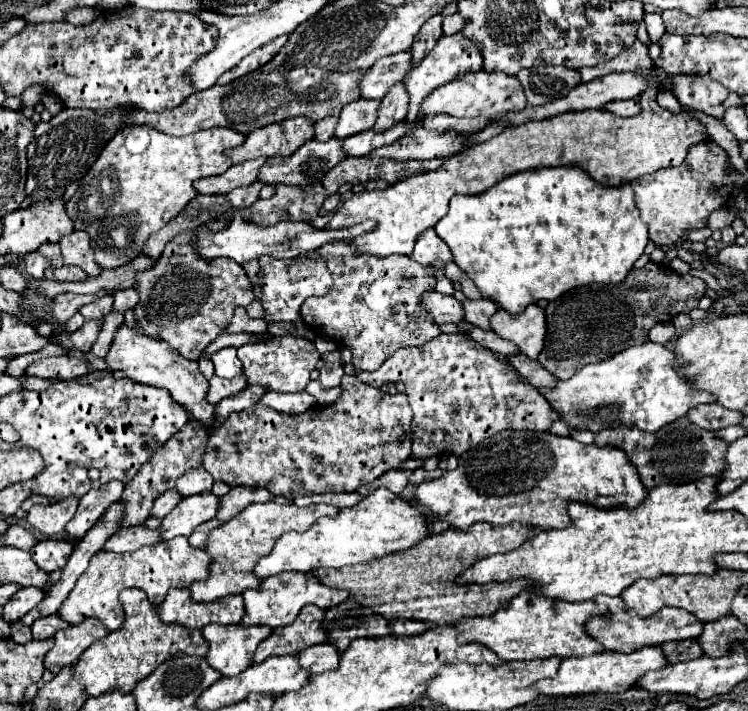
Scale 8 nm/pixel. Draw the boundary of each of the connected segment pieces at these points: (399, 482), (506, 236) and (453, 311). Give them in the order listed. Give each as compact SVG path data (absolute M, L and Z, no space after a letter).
M396 469L396 471L388 471L384 473L382 477L378 477L376 481L372 481L370 485L364 485L357 489L357 493L360 493L362 497L366 497L368 493L380 489L380 487L386 487L394 493L402 493L402 489L408 485L408 477L412 475L412 471L406 471L406 469Z
M570 165L570 167L538 167L538 169L528 169L522 173L514 173L510 177L506 177L504 181L500 181L498 185L494 185L492 189L488 189L486 193L480 195L454 195L450 199L450 211L448 215L444 215L436 225L434 225L438 237L452 249L454 253L454 263L478 285L478 289L482 289L482 293L486 293L492 301L500 303L502 309L506 309L508 313L516 315L522 313L526 307L532 303L537 303L541 299L554 301L558 299L562 293L574 289L574 287L582 287L582 285L592 285L592 283L606 283L606 285L614 285L618 281L624 281L626 273L632 269L634 261L644 253L644 247L648 243L648 229L646 223L640 219L640 211L636 207L634 201L634 191L630 187L630 183L620 183L618 187L612 185L602 185L598 181L594 181L592 177L588 177L588 173L582 171L582 167L578 165Z
M432 291L432 293L426 293L424 305L426 305L426 309L430 311L430 315L434 317L434 321L438 325L464 321L462 301L458 301L456 297L448 297L448 295L442 295L442 293Z

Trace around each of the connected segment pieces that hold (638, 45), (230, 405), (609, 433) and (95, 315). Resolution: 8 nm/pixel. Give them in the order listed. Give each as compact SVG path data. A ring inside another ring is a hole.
M636 39L634 45L624 53L620 53L616 59L600 63L596 67L584 67L580 70L580 75L582 82L589 82L610 73L646 73L646 69L652 69L652 59L648 57L648 45Z
M248 385L241 392L235 395L235 398L222 399L218 403L218 417L216 417L216 425L220 425L228 413L232 411L242 411L242 409L248 409L250 405L254 405L256 401L262 399L262 395L266 393L268 389L260 385L250 386Z
M680 417L678 421L664 425L656 433L642 433L640 429L624 425L614 429L602 429L594 437L594 445L612 445L626 451L626 455L630 457L632 465L636 465L648 489L662 483L682 485L706 475L722 475L722 471L726 469L728 443L718 439L714 431L706 431L690 423L686 417Z
M106 295L106 297L100 297L94 303L84 305L80 309L80 313L84 315L84 319L104 319L112 311L112 303L114 303L114 297L112 295Z

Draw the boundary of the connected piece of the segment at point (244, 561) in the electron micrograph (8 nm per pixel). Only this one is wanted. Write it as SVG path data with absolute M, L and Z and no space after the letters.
M274 501L262 505L248 505L238 517L230 519L224 527L210 533L206 551L210 553L214 563L210 565L210 577L206 581L196 581L190 587L190 591L194 593L194 601L214 601L232 593L244 593L246 589L260 589L262 579L254 577L254 567L262 557L272 551L280 535L284 535L286 531L306 531L318 517L336 517L338 511L340 509L332 505L296 507L278 505Z

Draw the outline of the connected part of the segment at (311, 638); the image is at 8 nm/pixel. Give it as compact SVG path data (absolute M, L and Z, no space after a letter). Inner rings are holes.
M306 605L292 625L276 629L268 639L264 639L258 645L254 653L254 663L262 663L270 655L292 655L312 645L326 643L328 633L322 627L322 621L324 621L324 609L316 605Z

